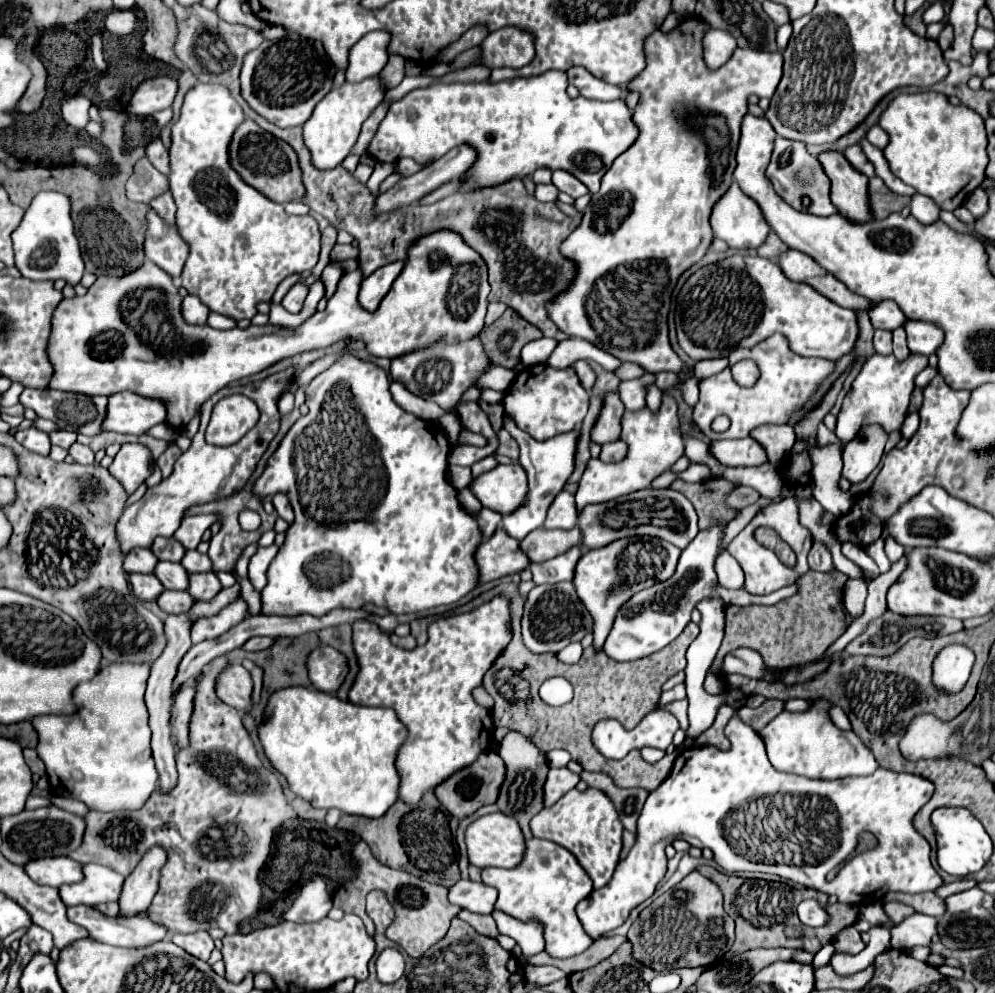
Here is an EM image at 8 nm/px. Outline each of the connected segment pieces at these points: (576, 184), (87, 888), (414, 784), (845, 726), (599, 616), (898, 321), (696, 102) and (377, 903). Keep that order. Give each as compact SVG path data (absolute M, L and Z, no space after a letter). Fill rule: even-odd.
M554 170L552 172L552 184L560 192L570 194L572 198L580 198L580 196L588 194L588 188L578 178L574 178L570 172L566 172L566 170Z
M86 864L84 872L86 880L60 888L60 898L64 900L66 906L74 904L98 906L106 902L116 902L120 898L124 882L122 874L100 864Z
M496 596L494 600L482 604L480 608L472 612L452 613L431 623L428 627L428 642L424 646L416 646L416 652L408 652L404 648L394 646L388 640L388 634L384 634L380 626L374 622L356 620L352 624L354 650L358 654L360 674L356 676L356 682L350 688L350 694L348 694L350 702L358 706L368 706L368 704L388 706L398 714L400 722L410 732L406 746L402 746L402 752L398 752L398 770L402 772L400 798L404 804L416 806L426 792L436 790L436 786L440 786L446 778L474 764L482 752L490 750L492 732L494 732L492 712L474 700L472 690L482 686L482 676L510 642L510 634L506 630L508 620L510 620L508 600L502 596Z
M830 706L830 710L828 710L828 716L830 716L830 720L838 726L838 728L842 728L842 730L850 730L850 722L848 722L848 716L838 708L838 706Z
M652 536L622 538L604 548L584 552L584 556L576 566L574 586L578 596L586 604L588 612L594 616L594 650L596 652L602 650L618 608L626 600L630 600L630 596L634 596L638 590L644 590L656 582L668 580L676 570L678 558L680 558L680 548Z
M884 300L884 302L878 302L872 310L870 310L870 320L874 324L874 328L884 328L884 330L896 330L896 328L902 328L908 318L906 314L898 308L898 304L894 304L892 300Z
M684 18L680 22L680 26L676 30L672 30L670 34L662 34L660 30L656 30L654 34L648 36L648 42L646 42L646 68L642 70L642 74L630 82L630 90L638 90L640 92L640 102L634 110L634 122L638 124L640 128L640 136L638 140L632 144L632 148L628 148L622 156L618 156L618 160L614 160L612 168L606 172L606 176L602 178L602 188L600 192L592 194L592 200L590 204L586 206L584 214L582 214L582 222L578 224L578 228L560 244L560 254L570 260L574 264L574 278L570 280L570 284L558 294L554 296L552 300L546 302L546 312L548 312L548 318L562 330L566 332L568 336L572 338L582 338L582 340L588 340L592 342L596 348L602 348L604 352L616 356L618 360L622 362L632 362L632 364L638 364L642 366L646 372L664 372L664 370L672 370L672 372L682 372L686 374L688 378L694 378L694 370L682 362L678 358L678 354L672 350L670 346L670 340L668 340L668 310L670 310L670 304L672 304L672 292L676 288L676 282L678 278L690 268L694 266L696 262L700 262L706 252L710 250L712 246L712 240L714 240L714 230L710 226L710 214L712 214L712 208L716 206L716 202L726 194L726 190L730 188L732 184L732 172L736 168L736 146L738 146L738 138L740 138L740 122L744 118L744 114L748 112L746 104L748 104L748 96L750 94L756 94L760 98L772 98L774 92L776 92L776 86L782 78L782 54L780 52L758 52L758 50L748 50L748 48L736 48L734 56L722 66L718 68L716 72L710 72L706 66L704 66L704 60L702 60L702 34L706 32L708 24L702 24L698 22L698 18ZM712 114L722 114L726 116L726 120L692 120L694 116L702 116L702 118L708 118Z
M374 890L374 892L370 892L368 894L368 916L374 920L374 924L376 924L376 936L374 936L374 940L376 940L376 952L380 954L382 950L386 950L386 948L396 948L396 950L400 950L398 948L398 944L394 944L392 940L388 940L386 936L384 936L384 930L392 924L392 920L394 920L394 908L392 908L392 904L388 902L388 898L386 898L386 894L382 892L382 890Z

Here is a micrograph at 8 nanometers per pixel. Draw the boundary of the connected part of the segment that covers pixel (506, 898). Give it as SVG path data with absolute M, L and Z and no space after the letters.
M532 838L526 842L526 860L518 868L486 868L482 870L482 882L498 890L498 910L518 920L536 918L544 924L546 952L552 958L576 956L592 944L574 912L576 904L592 892L592 880L566 848L548 840Z

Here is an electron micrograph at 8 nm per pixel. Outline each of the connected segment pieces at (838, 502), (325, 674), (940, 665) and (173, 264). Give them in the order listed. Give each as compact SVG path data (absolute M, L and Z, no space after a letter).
M826 444L826 446L812 446L808 450L812 462L812 476L810 486L814 490L814 498L820 502L824 510L840 518L842 514L850 512L854 500L850 500L848 492L840 492L838 478L842 468L842 448L844 444Z
M322 644L310 654L308 672L314 688L336 694L348 674L348 660L336 648Z
M946 646L934 660L934 684L946 694L962 690L974 664L974 654L966 646Z
M154 210L148 212L146 258L168 272L172 278L178 278L182 274L184 262L188 258L188 246L180 238L176 226L170 228L164 224Z

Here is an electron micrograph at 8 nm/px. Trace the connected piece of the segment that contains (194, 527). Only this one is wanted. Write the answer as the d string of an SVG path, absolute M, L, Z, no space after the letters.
M200 514L200 516L184 516L182 518L182 524L180 528L176 530L174 538L180 540L184 544L184 548L188 550L194 550L200 540L202 540L202 534L210 528L210 524L214 524L218 520L216 514Z

